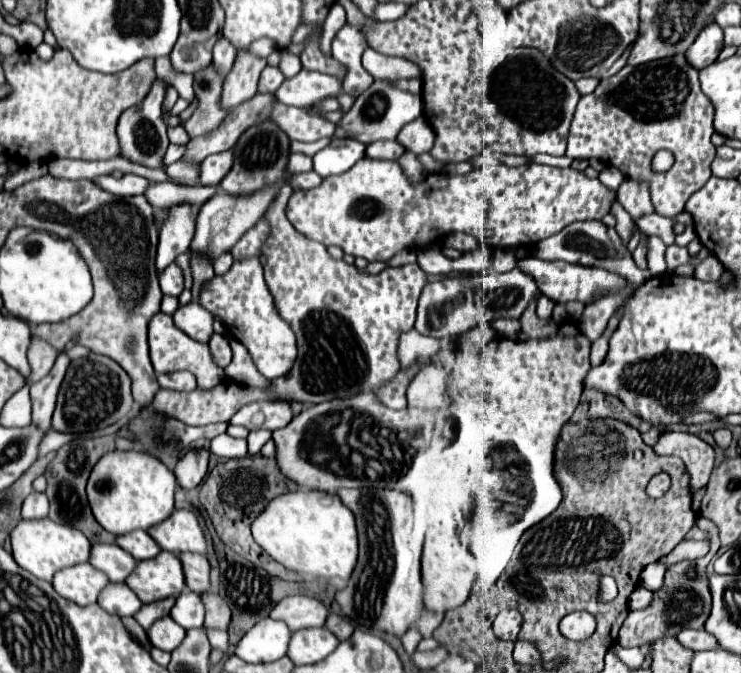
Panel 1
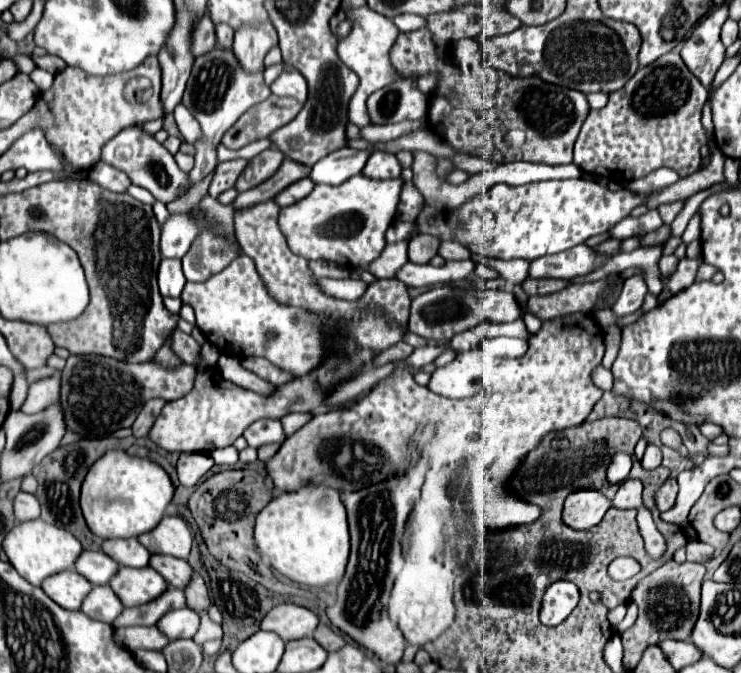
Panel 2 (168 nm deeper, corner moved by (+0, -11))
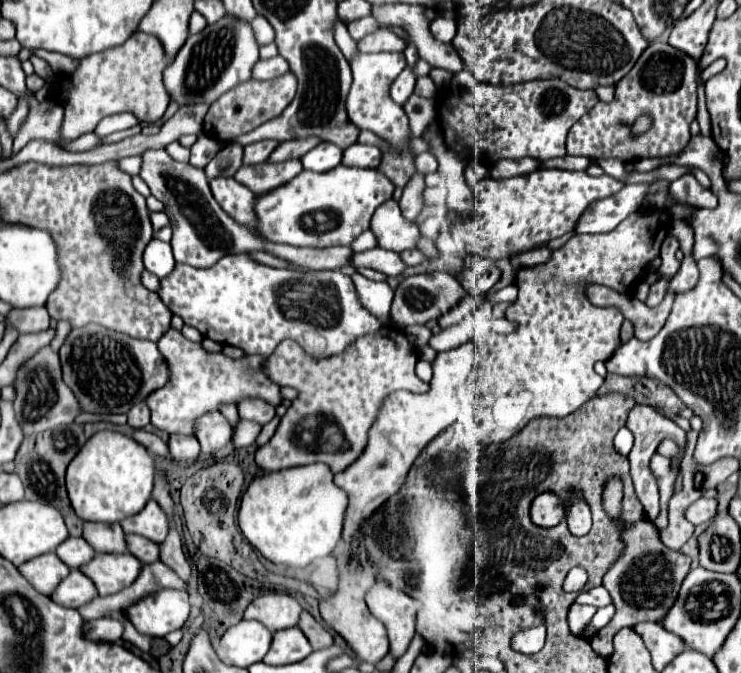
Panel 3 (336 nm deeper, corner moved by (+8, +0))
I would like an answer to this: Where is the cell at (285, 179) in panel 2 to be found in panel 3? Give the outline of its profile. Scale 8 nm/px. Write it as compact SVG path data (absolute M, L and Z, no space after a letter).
M307 137L305 141L287 141L279 143L279 147L269 155L267 163L283 163L287 159L301 159L307 151L311 151L319 141L315 137Z

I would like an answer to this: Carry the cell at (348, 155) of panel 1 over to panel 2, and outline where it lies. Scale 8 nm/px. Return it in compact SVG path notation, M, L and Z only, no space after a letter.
M341 148L335 150L333 154L321 158L313 170L311 170L311 180L315 184L343 184L351 176L359 174L369 158L371 150L355 150L355 148Z

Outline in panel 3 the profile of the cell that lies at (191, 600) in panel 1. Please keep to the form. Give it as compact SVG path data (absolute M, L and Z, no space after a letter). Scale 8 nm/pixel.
M165 589L165 593L153 593L153 597L145 597L141 605L133 605L133 609L129 609L125 615L139 633L165 637L167 633L185 625L189 617L187 593L177 593L173 589Z

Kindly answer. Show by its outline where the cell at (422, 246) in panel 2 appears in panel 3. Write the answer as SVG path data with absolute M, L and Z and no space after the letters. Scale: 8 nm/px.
M395 199L385 201L371 221L371 231L377 237L379 247L401 253L407 249L415 249L419 243L419 227L411 221L405 221Z

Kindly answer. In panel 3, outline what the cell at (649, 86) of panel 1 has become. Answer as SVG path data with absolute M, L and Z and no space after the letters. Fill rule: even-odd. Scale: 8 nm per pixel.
M653 41L637 59L633 69L615 85L615 99L611 103L599 101L587 115L583 115L569 131L567 155L581 155L591 161L621 159L635 163L649 157L669 157L685 149L691 139L689 125L697 113L697 67L693 59L673 49L669 43ZM649 115L651 127L635 135L633 125L637 117Z

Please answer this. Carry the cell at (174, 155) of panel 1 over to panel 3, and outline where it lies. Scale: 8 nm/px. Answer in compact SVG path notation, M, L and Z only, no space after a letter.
M177 141L169 143L165 149L167 149L167 153L169 153L175 161L185 161L185 163L189 161L189 149L187 149L187 147L183 147L183 145L179 145Z

